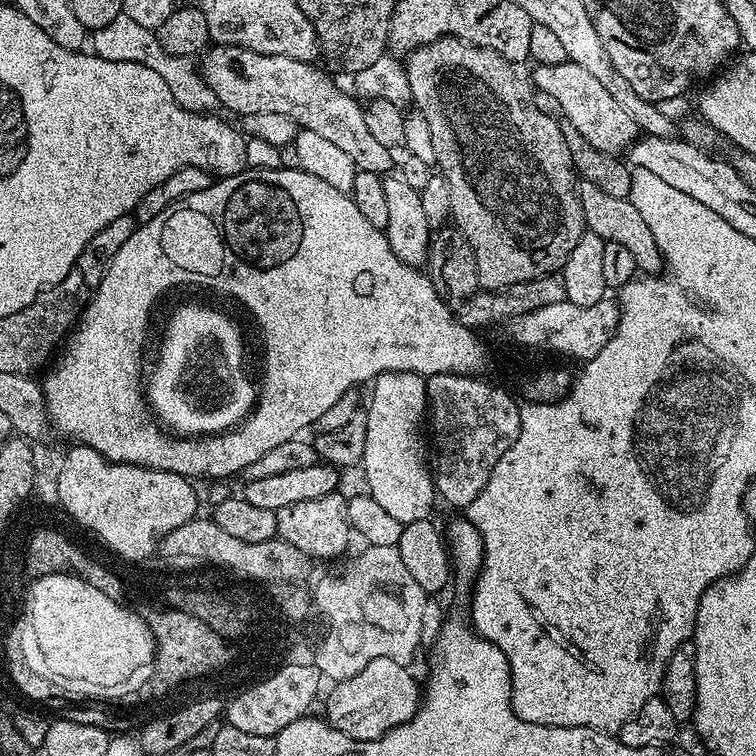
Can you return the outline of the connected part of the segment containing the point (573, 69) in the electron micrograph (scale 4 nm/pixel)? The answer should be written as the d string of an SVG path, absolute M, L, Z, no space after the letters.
M572 60L558 66L536 64L533 69L531 83L539 91L550 94L554 102L558 102L559 115L572 124L574 130L578 130L578 134L582 134L582 138L586 138L586 142L594 146L594 150L605 154L620 154L632 147L638 136L634 118L630 118L630 114L626 114L626 110L622 110L622 106L614 102L614 97L603 88L598 78L592 77L584 67Z

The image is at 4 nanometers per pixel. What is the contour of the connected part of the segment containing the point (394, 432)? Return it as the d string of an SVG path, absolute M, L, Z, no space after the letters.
M383 372L381 376L371 381L372 397L367 397L366 411L366 450L362 461L364 480L368 483L367 495L389 512L393 518L398 518L402 525L419 520L427 520L433 514L432 500L437 499L436 485L433 473L424 465L424 452L420 449L420 427L425 427L428 410L428 385L425 377L417 372Z

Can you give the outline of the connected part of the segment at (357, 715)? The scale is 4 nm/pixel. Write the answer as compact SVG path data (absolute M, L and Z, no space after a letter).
M374 658L374 662L366 662L358 674L333 687L336 689L328 696L327 723L355 740L376 740L390 729L406 723L420 708L422 699L421 685L416 685L408 670L390 658Z

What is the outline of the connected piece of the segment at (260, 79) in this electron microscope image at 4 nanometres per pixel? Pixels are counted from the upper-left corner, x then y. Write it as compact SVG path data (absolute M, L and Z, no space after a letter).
M212 46L203 53L198 64L198 71L204 77L204 85L216 96L216 101L222 109L229 108L237 112L240 118L250 114L286 114L303 131L313 132L338 150L343 150L361 172L378 172L388 174L393 171L393 153L382 142L376 141L372 131L366 126L366 118L361 101L347 96L322 69L316 68L315 63L307 64L301 60L295 60L289 56L271 56L270 54L258 54L254 50L246 50L238 46Z

